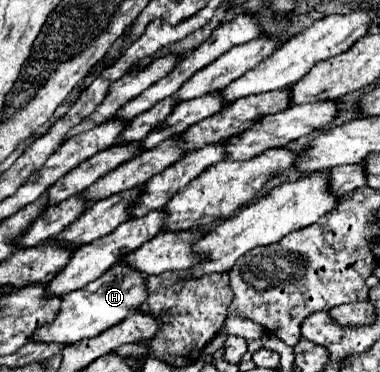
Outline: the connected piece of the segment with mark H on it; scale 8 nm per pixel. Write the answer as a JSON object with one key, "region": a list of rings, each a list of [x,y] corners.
{"region":[[[114,264],[104,272],[98,280],[86,284],[84,288],[70,292],[62,298],[60,312],[56,312],[56,320],[42,324],[36,328],[36,332],[30,336],[32,342],[58,342],[58,344],[76,344],[84,338],[94,338],[100,332],[108,330],[110,326],[122,322],[126,316],[138,310],[138,306],[148,296],[144,286],[144,276],[128,266]]]}

